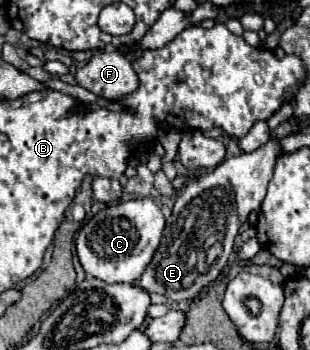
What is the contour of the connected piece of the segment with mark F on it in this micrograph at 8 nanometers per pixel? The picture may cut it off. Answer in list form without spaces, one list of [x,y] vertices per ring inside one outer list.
[[[103,51],[75,73],[77,85],[109,101],[131,95],[137,87],[137,75],[131,63],[119,51]]]

